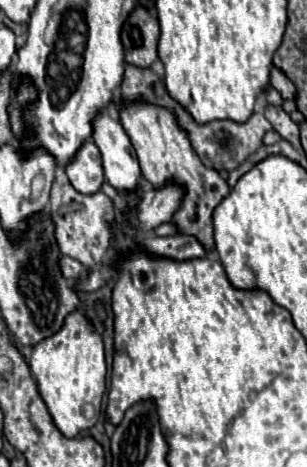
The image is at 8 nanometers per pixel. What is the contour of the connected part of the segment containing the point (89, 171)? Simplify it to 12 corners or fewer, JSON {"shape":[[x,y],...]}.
{"shape":[[92,139],[82,143],[66,175],[76,191],[96,193],[104,181]]}

